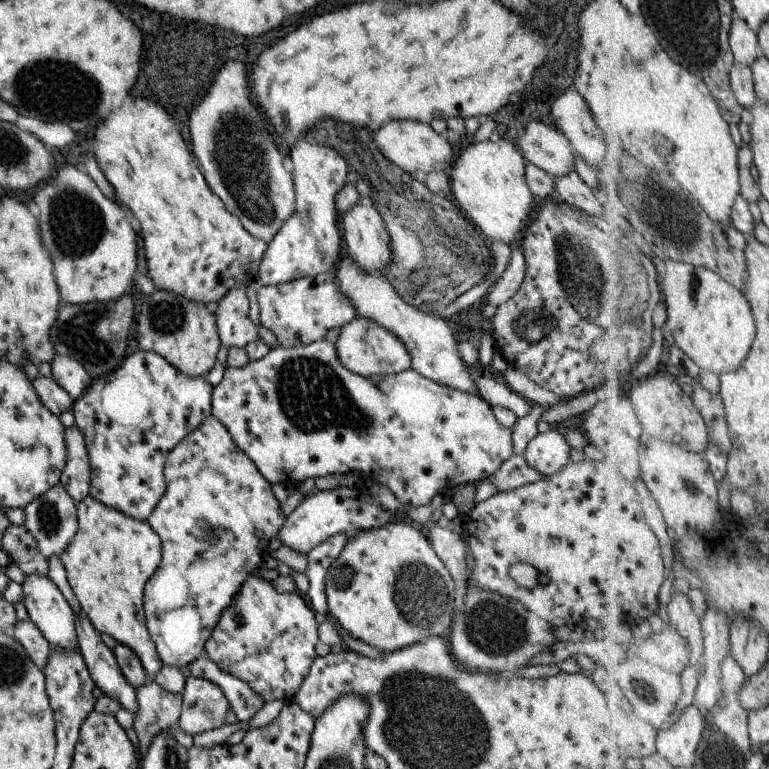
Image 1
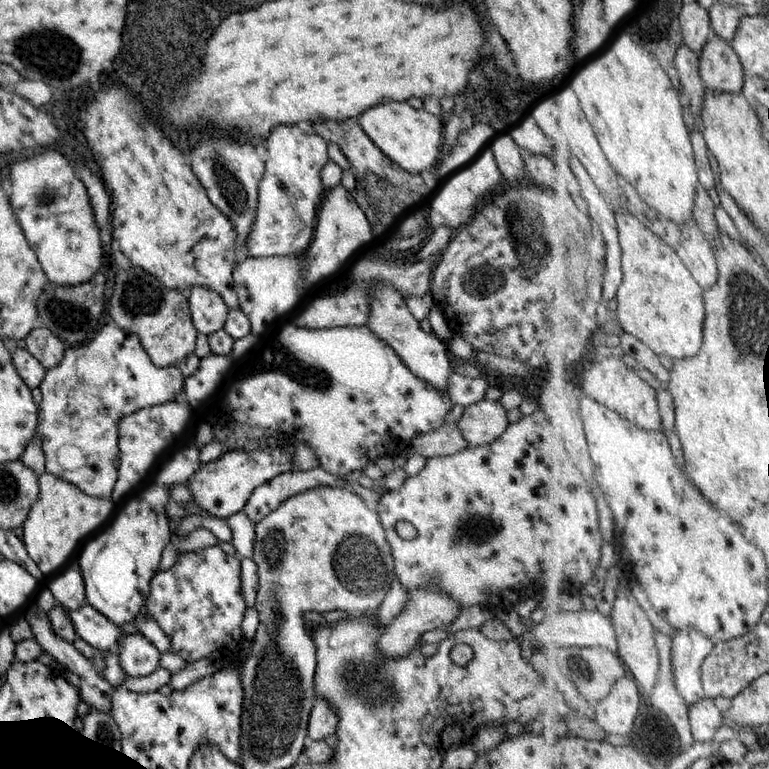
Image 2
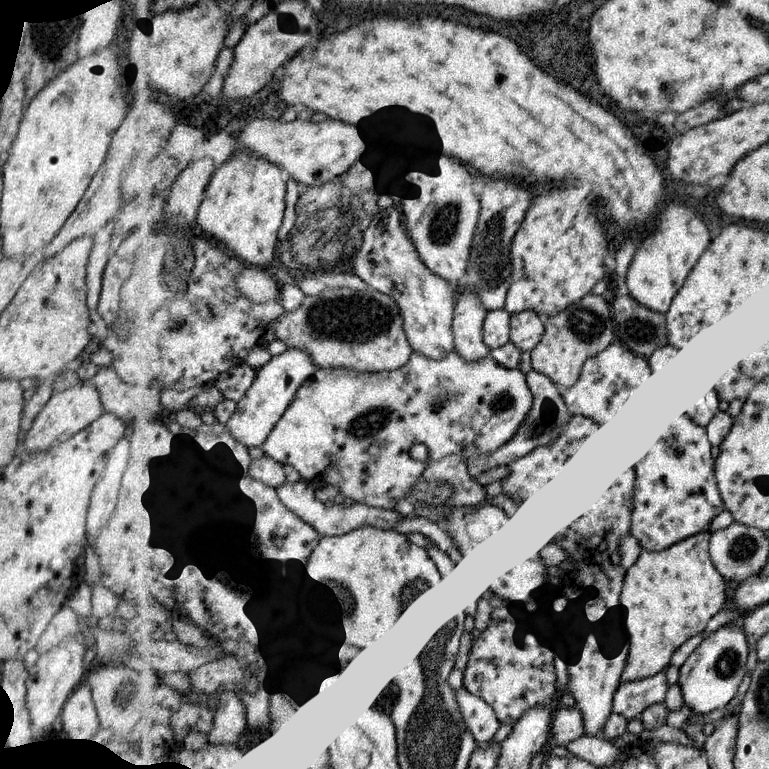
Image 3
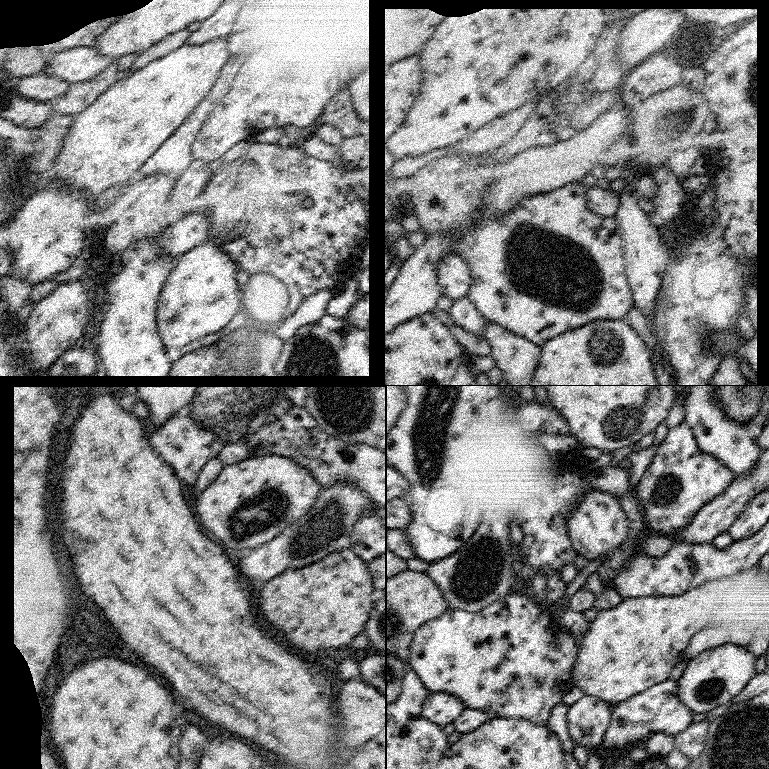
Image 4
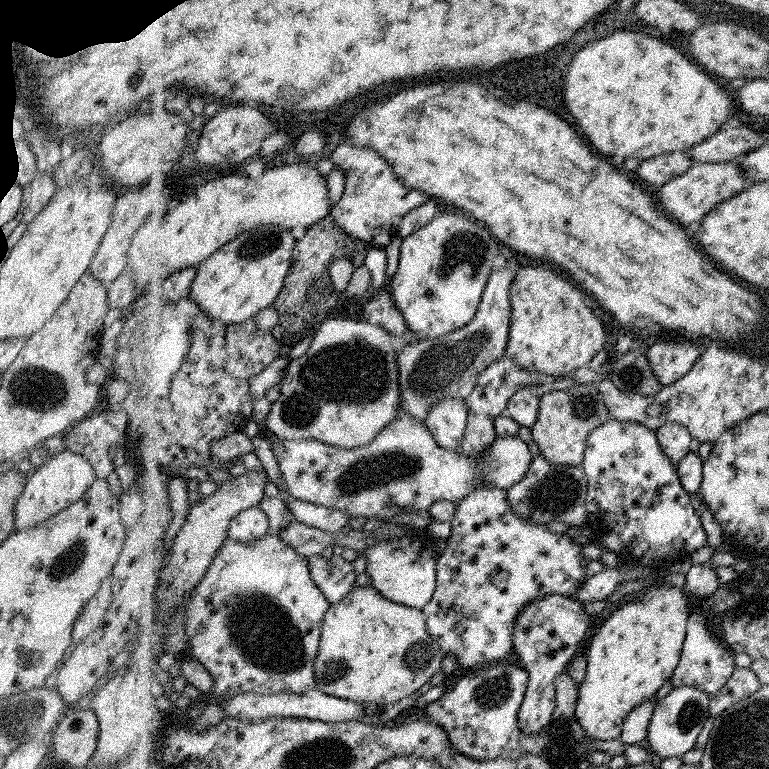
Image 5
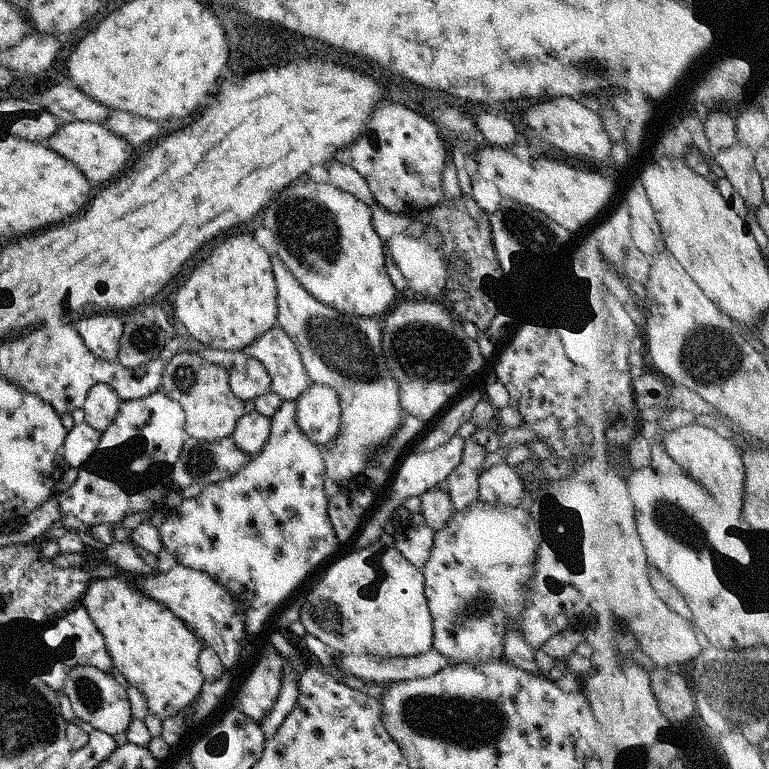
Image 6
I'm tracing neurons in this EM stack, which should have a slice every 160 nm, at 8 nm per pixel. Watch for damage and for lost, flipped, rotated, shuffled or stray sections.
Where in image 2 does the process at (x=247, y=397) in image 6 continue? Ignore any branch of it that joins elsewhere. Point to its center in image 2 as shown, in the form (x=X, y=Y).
(x=207, y=311)

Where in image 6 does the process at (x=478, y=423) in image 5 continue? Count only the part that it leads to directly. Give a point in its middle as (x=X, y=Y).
(x=266, y=536)

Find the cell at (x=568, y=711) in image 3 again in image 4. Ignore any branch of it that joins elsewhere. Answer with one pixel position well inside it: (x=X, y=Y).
(x=757, y=515)

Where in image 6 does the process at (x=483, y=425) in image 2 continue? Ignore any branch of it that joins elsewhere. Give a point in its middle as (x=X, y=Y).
(x=502, y=485)

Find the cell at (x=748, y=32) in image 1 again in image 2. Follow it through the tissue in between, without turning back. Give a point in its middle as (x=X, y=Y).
(x=696, y=21)

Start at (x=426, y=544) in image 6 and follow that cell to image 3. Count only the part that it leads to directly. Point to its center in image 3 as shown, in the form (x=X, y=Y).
(x=299, y=498)

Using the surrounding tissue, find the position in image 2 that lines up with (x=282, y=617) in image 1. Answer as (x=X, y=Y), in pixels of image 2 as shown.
(x=215, y=566)

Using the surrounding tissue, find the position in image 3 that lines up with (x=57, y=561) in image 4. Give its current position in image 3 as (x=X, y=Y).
(x=465, y=13)

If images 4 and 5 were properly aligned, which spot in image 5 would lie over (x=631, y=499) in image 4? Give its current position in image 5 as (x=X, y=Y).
(x=495, y=650)

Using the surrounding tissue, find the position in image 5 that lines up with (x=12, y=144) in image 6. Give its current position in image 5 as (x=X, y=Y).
(x=760, y=186)

